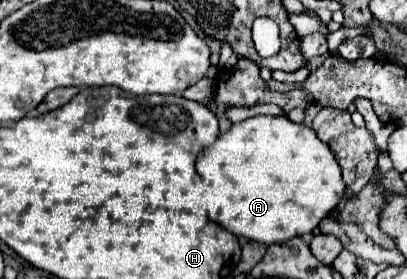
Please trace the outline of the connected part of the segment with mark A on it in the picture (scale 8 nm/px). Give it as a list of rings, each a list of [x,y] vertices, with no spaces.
[[[255,116],[233,124],[229,132],[221,134],[215,144],[199,154],[197,170],[205,184],[209,218],[233,232],[237,238],[261,244],[281,244],[295,236],[311,234],[321,220],[333,214],[339,198],[347,190],[329,144],[319,140],[313,128],[295,124],[287,116]]]

